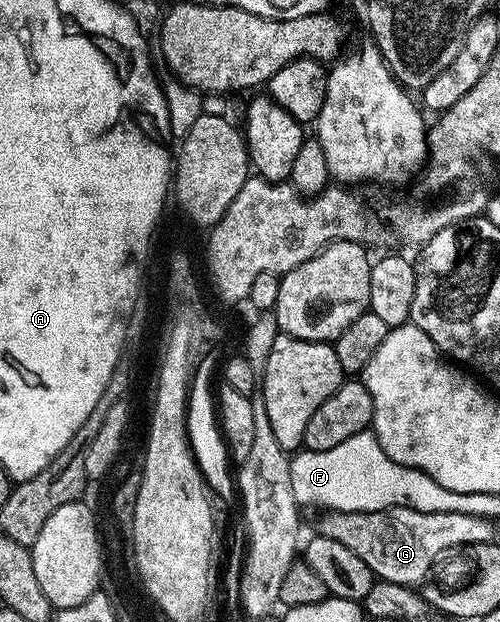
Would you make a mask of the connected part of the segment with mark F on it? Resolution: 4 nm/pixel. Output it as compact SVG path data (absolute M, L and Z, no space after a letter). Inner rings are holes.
M370 430L327 450L299 449L290 459L292 492L299 507L318 506L326 502L326 510L339 514L364 513L386 506L407 506L420 512L479 513L477 494L461 494L446 490L432 476L404 464L396 464L380 448L378 438Z

